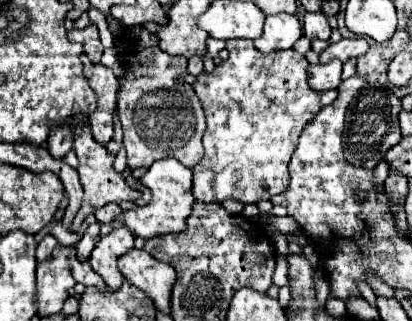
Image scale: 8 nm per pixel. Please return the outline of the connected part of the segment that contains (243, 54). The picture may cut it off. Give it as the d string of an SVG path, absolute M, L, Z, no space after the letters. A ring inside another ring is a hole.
M229 39L227 41L229 59L219 63L213 73L201 73L193 85L205 117L207 129L203 135L205 155L193 167L193 195L203 203L223 203L225 199L235 199L241 203L257 203L261 199L271 199L279 195L289 185L289 159L297 147L303 127L313 121L313 117L335 101L337 91L317 93L307 83L307 59L295 49L261 53L251 39Z

